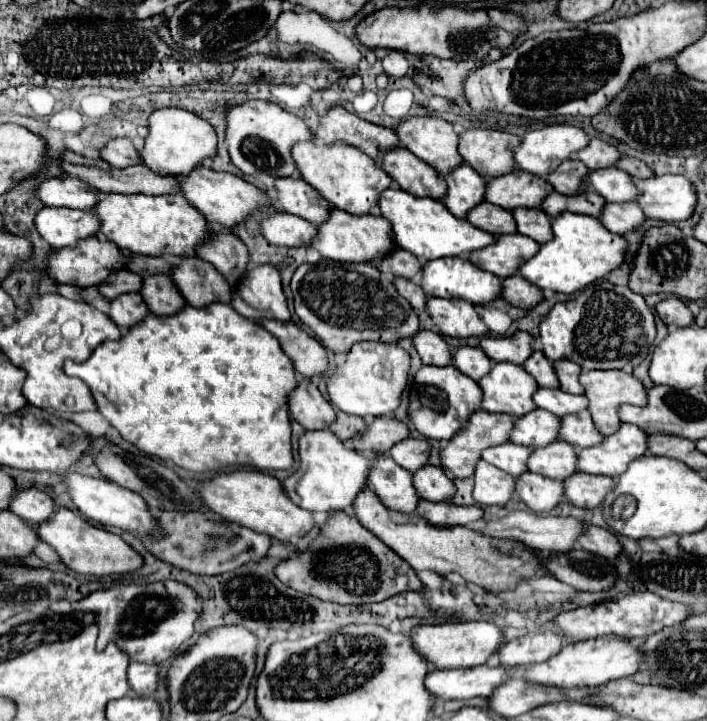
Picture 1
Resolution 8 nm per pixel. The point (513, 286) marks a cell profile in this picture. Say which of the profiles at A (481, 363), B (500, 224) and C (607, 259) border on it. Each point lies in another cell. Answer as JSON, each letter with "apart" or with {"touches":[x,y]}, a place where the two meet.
{"A":"apart","B":"apart","C":{"touches":[529,282]}}

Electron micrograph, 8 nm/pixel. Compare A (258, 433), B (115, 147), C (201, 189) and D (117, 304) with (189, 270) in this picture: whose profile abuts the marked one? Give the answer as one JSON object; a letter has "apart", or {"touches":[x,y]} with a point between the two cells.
{"A":{"touches":[207,304]},"B":"apart","C":"apart","D":"apart"}

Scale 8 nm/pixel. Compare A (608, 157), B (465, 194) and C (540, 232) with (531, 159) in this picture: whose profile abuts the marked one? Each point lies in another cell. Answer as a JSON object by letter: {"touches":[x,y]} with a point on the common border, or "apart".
{"A":{"touches":[581,148]},"B":"apart","C":"apart"}

